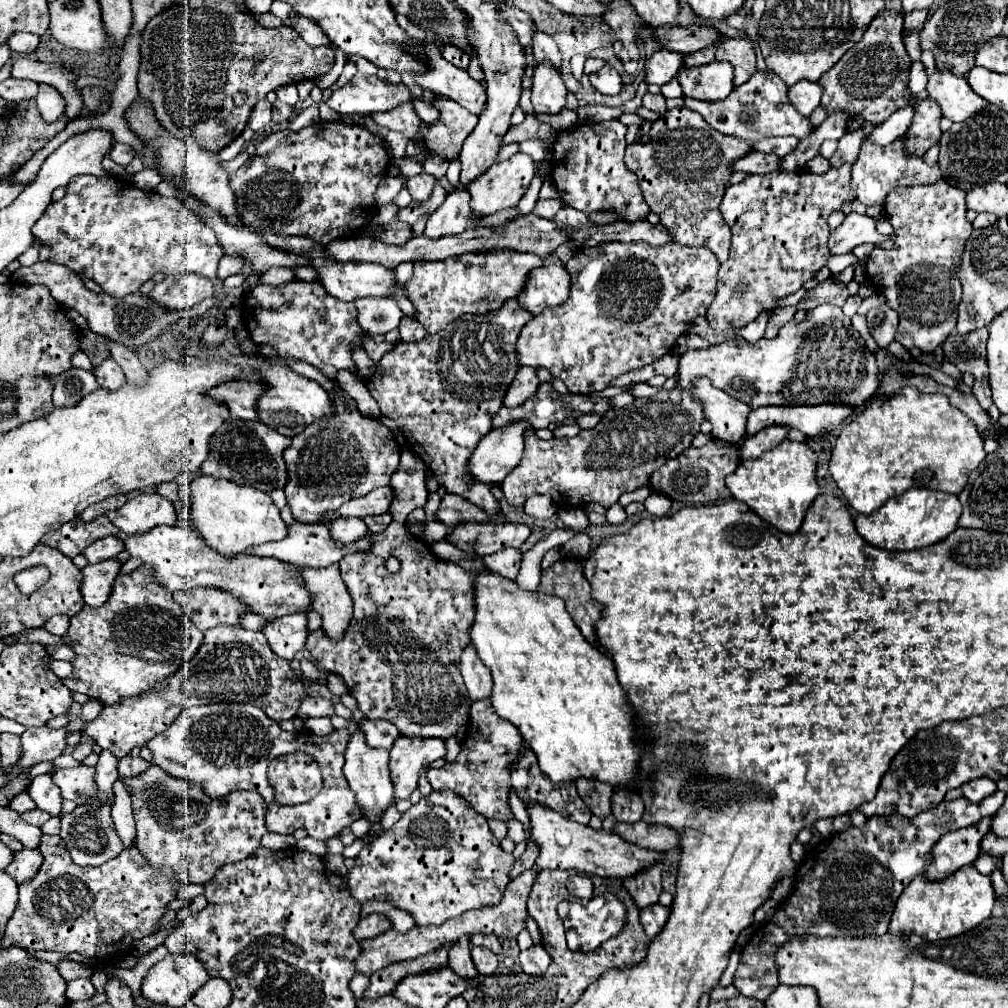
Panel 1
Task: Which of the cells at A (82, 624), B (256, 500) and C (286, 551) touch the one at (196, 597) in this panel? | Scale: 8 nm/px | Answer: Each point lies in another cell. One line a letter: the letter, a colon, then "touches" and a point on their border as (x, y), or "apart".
A: touches (186, 614)
B: apart
C: apart

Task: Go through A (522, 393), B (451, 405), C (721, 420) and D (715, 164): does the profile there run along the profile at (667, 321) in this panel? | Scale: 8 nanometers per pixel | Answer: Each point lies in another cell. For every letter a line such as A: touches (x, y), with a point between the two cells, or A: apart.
A: touches (528, 366)
B: touches (517, 340)
C: apart
D: touches (700, 246)

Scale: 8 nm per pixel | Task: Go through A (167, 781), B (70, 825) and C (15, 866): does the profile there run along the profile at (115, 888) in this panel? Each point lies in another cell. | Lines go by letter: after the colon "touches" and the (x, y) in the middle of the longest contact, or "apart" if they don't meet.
A: touches (156, 867)
B: touches (86, 865)
C: touches (39, 866)

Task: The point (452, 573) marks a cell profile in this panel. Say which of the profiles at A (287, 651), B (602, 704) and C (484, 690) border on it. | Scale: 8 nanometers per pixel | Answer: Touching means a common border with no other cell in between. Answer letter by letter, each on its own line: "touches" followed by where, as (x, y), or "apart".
A: touches (306, 639)
B: touches (474, 609)
C: touches (462, 675)

